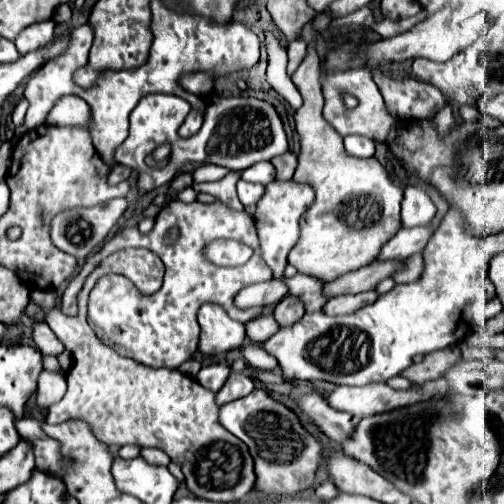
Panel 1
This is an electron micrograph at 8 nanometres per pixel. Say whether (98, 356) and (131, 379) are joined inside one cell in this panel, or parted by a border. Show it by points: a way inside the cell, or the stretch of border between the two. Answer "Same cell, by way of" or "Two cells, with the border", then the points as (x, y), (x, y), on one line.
Same cell, by way of (111, 372)

